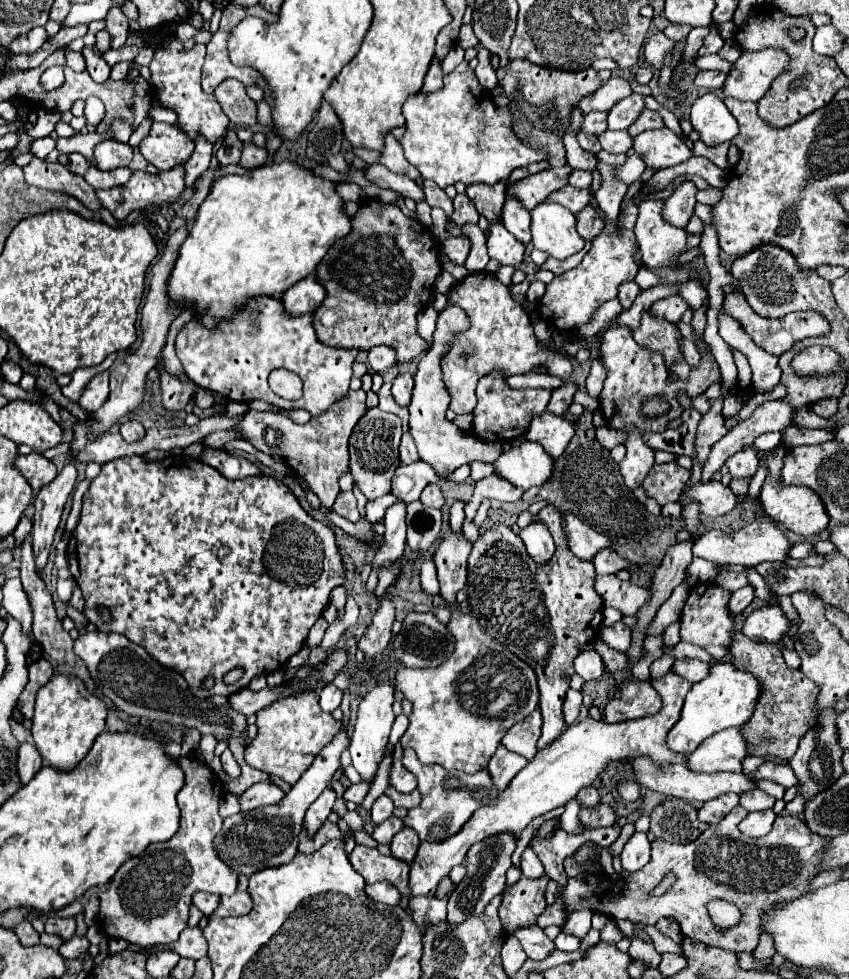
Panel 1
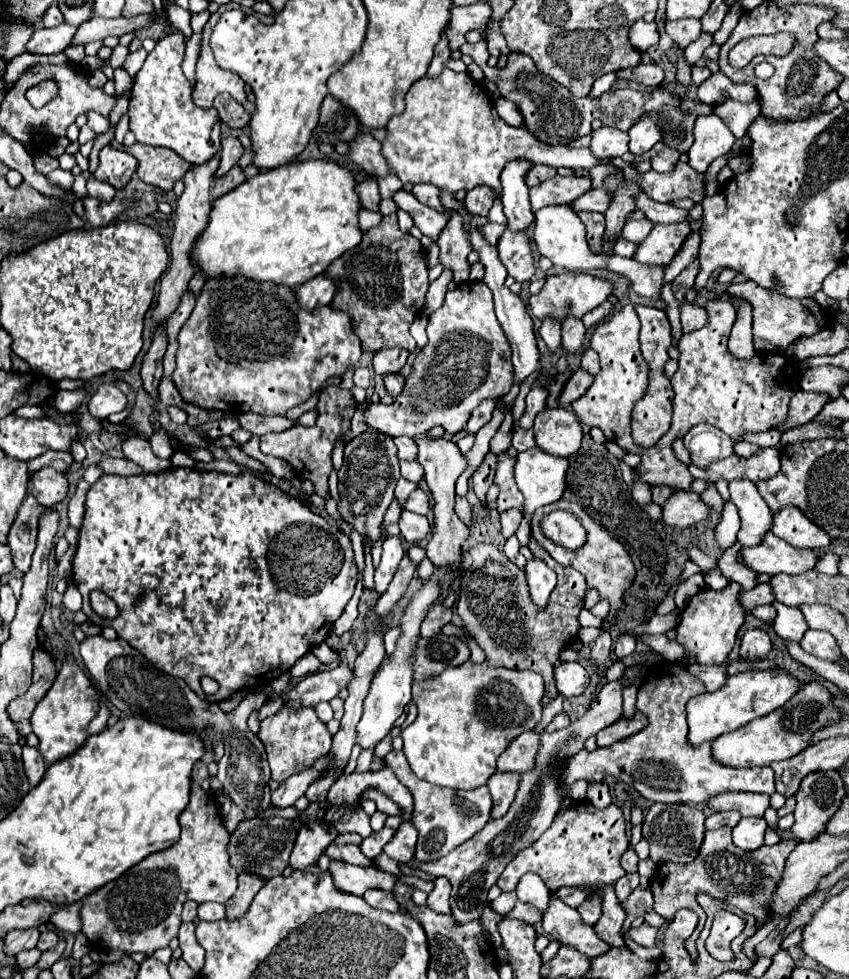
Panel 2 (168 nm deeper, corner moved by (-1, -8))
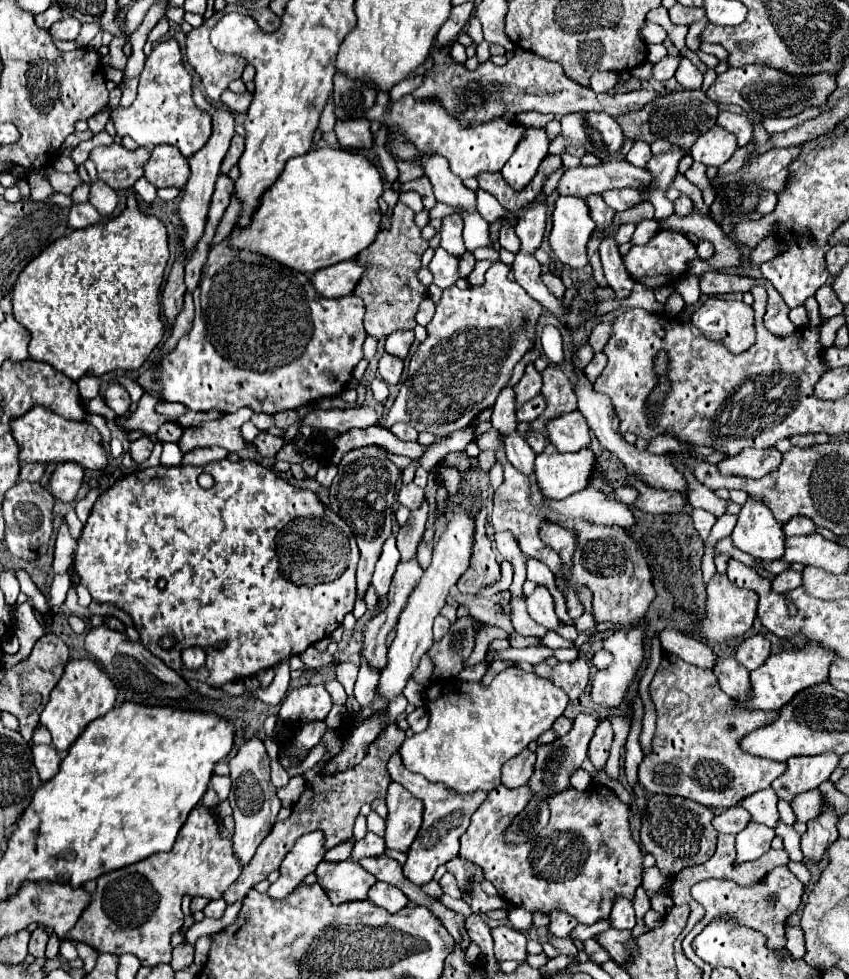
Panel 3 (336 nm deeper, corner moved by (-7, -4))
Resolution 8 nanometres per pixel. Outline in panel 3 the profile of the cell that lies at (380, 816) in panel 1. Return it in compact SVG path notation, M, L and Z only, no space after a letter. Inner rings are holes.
M371 812L371 814L367 816L367 828L369 828L369 832L383 834L383 832L385 832L385 820L383 820L377 812Z

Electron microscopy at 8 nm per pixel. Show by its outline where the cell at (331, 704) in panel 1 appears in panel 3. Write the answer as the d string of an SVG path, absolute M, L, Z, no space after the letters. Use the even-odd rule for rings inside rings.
M303 686L283 700L279 716L283 722L311 722L311 720L325 720L333 702L325 686Z

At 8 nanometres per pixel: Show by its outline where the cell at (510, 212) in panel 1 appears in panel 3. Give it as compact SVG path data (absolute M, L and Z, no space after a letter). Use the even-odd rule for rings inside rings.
M527 128L525 140L517 144L511 160L507 160L507 164L501 170L505 182L513 190L523 190L525 184L529 184L537 174L539 164L547 156L547 148L549 148L549 140L545 136L545 130Z

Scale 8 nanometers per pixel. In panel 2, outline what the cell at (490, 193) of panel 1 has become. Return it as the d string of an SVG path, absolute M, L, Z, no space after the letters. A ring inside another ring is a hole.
M489 222L489 224L481 226L481 232L485 234L487 242L489 242L489 244L493 244L493 246L497 246L497 242L499 242L499 236L503 234L503 230L505 230L505 226L501 226L501 224L495 224L495 222Z

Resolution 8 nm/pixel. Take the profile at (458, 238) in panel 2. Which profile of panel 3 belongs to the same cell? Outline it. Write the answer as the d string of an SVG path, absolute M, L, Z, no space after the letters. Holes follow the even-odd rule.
M435 250L435 256L429 264L431 272L433 272L433 282L445 290L445 288L451 288L453 282L459 278L459 260L457 256L445 252L445 250Z

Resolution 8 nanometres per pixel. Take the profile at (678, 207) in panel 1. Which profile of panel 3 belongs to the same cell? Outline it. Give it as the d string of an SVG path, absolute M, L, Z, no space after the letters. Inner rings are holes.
M659 230L653 236L653 240L649 240L647 244L643 244L643 246L631 246L629 254L623 256L623 262L625 262L625 268L627 268L627 272L631 274L631 278L635 282L645 284L647 288L659 288L659 286L677 282L685 274L687 264L693 258L697 258L697 250L687 240L685 234L673 232L673 230Z

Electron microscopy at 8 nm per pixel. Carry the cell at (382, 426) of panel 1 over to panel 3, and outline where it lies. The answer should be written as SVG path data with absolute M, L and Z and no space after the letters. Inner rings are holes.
M363 446L347 452L339 462L339 472L331 484L331 504L329 508L341 516L357 538L357 546L361 550L359 566L357 566L357 592L365 594L371 584L373 568L379 560L383 542L391 536L391 504L397 488L397 480L401 476L401 468L389 460L389 454L381 446Z

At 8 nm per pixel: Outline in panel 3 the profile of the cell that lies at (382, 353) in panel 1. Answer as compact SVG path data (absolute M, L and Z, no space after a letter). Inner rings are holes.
M409 330L409 332L393 332L393 334L389 334L389 338L385 342L385 352L391 354L391 356L397 356L401 360L405 360L407 354L409 354L409 348L413 344L413 340L415 340L413 330Z

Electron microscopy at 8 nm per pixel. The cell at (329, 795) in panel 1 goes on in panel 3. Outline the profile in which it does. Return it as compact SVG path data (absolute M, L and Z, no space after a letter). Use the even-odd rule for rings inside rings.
M321 830L301 836L295 842L293 850L281 862L281 868L279 868L281 878L271 884L269 896L285 898L297 884L303 882L303 878L307 874L311 874L317 868L317 864L325 856L325 852L327 852L325 850L325 834Z

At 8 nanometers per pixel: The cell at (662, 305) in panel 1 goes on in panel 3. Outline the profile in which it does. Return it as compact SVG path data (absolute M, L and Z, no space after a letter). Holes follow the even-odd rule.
M711 296L693 312L691 322L709 340L723 342L733 354L745 352L755 342L753 310L745 302Z

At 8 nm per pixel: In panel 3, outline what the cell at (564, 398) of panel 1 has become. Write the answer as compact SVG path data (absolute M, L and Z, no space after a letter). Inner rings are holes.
M597 352L597 354L593 356L593 360L591 360L591 362L585 366L585 370L583 370L585 378L587 378L589 382L595 382L595 380L597 380L597 376L603 372L605 364L607 364L605 354L603 354L603 352Z

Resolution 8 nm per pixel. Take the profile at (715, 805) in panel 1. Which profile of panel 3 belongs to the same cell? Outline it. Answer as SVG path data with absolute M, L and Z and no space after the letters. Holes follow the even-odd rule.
M731 806L713 818L713 826L717 832L723 834L739 834L749 820L751 816L743 806Z

